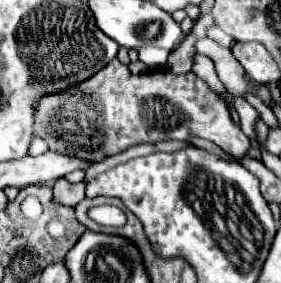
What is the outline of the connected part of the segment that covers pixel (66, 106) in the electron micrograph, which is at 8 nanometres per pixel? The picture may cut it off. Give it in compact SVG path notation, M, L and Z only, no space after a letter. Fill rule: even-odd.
M117 59L81 85L57 93L55 97L41 99L35 115L35 135L43 137L49 149L91 161L101 161L101 157L119 153L137 143L165 139L183 141L189 133L209 139L237 157L245 155L251 147L249 137L231 119L227 101L219 99L195 73L175 75L165 69L131 75Z

